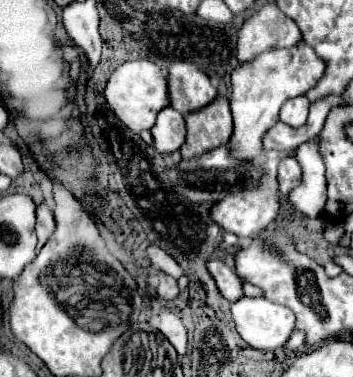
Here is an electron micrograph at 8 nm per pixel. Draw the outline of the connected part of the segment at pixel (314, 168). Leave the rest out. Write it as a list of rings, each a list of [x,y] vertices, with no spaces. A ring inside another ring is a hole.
[[[316,137],[298,147],[296,159],[302,167],[302,183],[292,189],[292,193],[288,195],[288,203],[298,213],[304,213],[308,217],[320,217],[326,203],[326,181]]]

